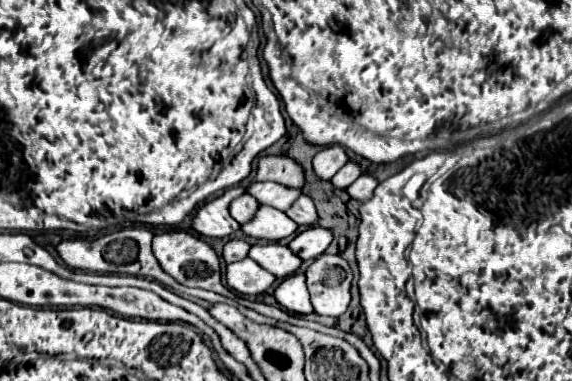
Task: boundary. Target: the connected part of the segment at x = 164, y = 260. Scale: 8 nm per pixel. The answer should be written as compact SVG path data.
M167 231L167 233L159 233L159 235L153 237L151 249L153 249L153 255L155 255L159 267L161 267L167 275L171 275L177 283L181 283L181 285L215 291L215 293L225 295L225 297L237 301L239 305L249 307L249 309L253 309L253 311L257 311L257 313L261 313L261 315L265 315L265 317L273 317L273 319L277 319L277 321L287 321L287 323L291 323L291 325L309 327L309 329L313 329L313 331L323 333L323 325L319 325L319 323L305 321L303 317L291 315L291 313L287 313L287 311L283 311L283 309L279 309L279 307L271 307L271 305L265 305L265 303L241 299L239 295L235 295L233 291L229 291L229 289L221 283L221 259L219 259L219 255L213 251L213 247L211 247L209 243L205 243L205 241L203 241L201 237L197 237L197 235L191 235L191 233L187 233L187 231Z

